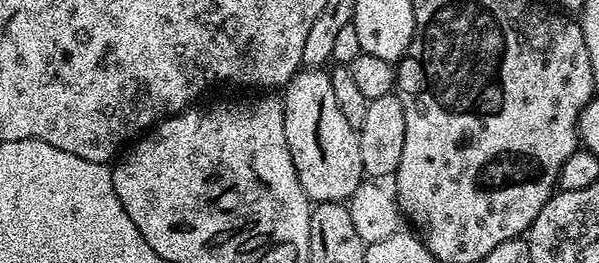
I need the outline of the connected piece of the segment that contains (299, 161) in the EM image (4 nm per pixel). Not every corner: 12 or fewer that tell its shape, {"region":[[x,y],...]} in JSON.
{"region":[[329,72],[284,86],[284,139],[311,202],[346,203],[364,180],[358,130]]}

